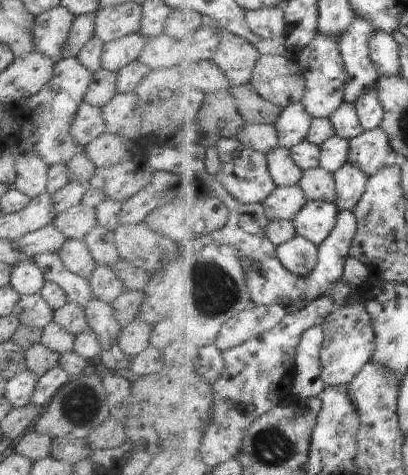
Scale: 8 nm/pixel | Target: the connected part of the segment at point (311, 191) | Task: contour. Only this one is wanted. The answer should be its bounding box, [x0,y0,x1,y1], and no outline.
[300,166,338,203]

